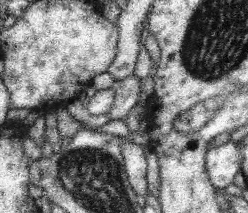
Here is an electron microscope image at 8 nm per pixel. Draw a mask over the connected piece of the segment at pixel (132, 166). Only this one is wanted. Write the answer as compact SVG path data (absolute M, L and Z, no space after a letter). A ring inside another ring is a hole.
M119 137L119 147L121 153L125 155L125 171L129 173L129 185L133 185L133 193L137 193L137 197L145 197L147 191L147 163L145 163L145 155L143 155L143 147L133 143L129 137Z

